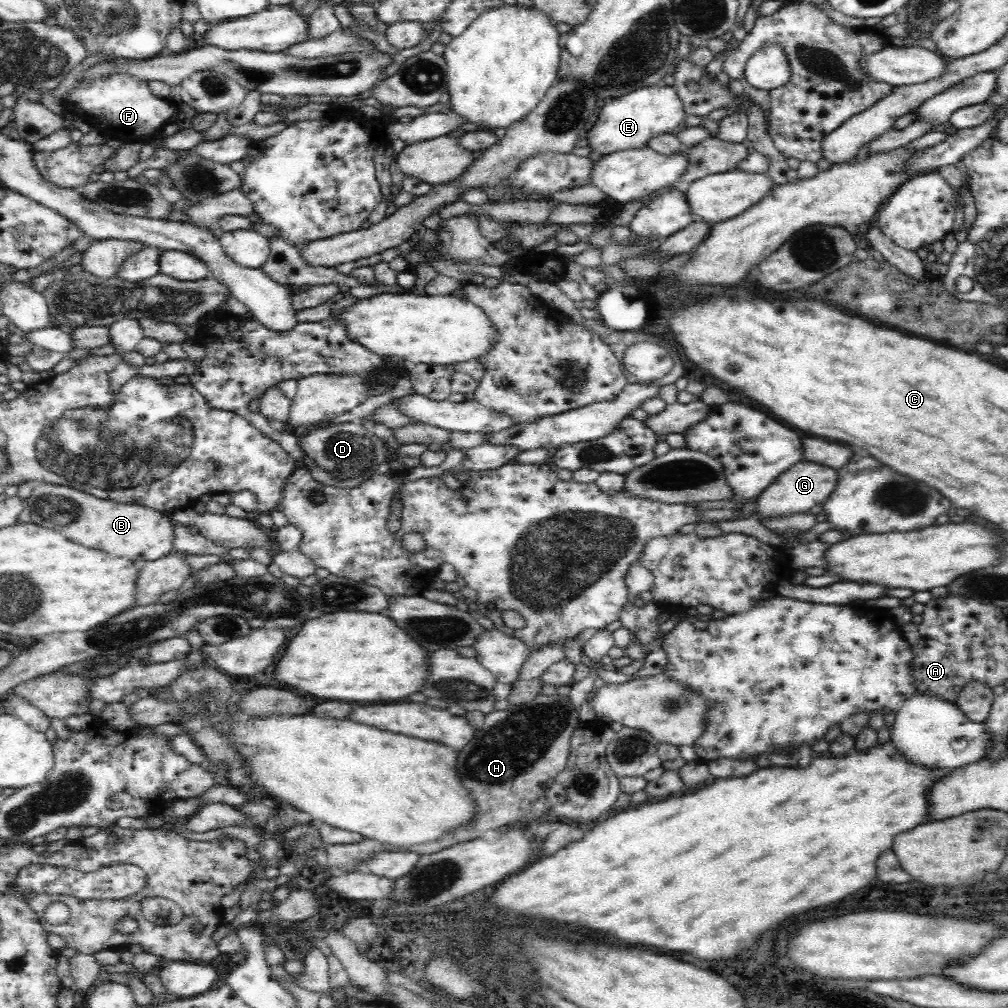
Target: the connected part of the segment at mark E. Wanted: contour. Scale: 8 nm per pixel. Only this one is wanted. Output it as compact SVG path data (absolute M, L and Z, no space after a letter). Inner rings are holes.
M659 82L656 85L642 85L625 93L624 96L606 100L601 108L599 119L588 131L590 150L600 154L646 147L652 136L662 133L675 133L678 124L686 119L683 101L675 87Z

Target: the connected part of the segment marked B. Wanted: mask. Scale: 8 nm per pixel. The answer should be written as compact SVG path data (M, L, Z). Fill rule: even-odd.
M40 483L32 495L25 500L30 510L31 522L44 528L56 528L56 532L84 544L86 548L100 548L110 556L128 556L130 560L158 560L174 548L174 524L170 516L156 509L135 503L118 503L112 500L100 500L87 493L68 486ZM70 516L70 522L58 524L60 518Z

